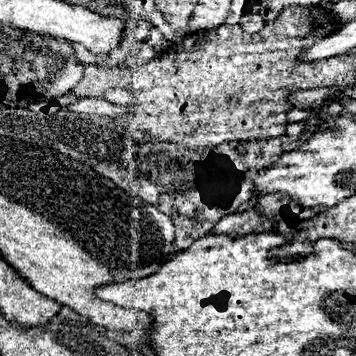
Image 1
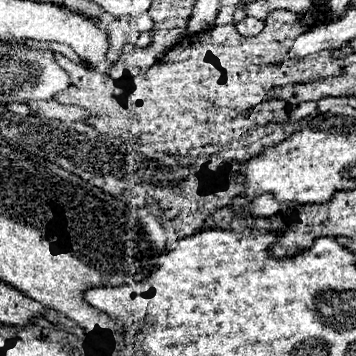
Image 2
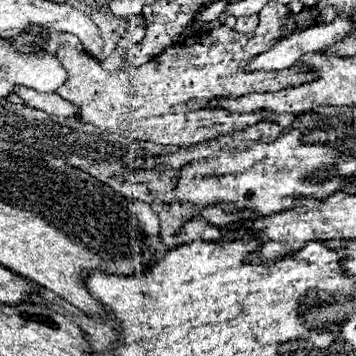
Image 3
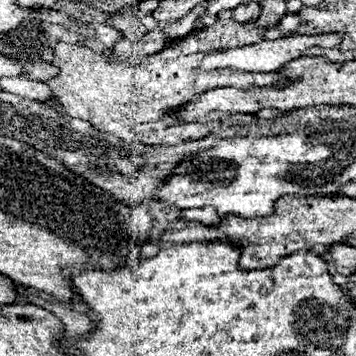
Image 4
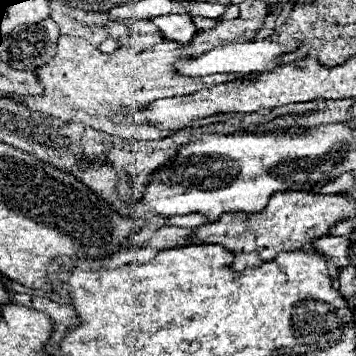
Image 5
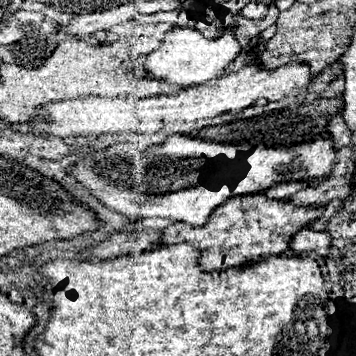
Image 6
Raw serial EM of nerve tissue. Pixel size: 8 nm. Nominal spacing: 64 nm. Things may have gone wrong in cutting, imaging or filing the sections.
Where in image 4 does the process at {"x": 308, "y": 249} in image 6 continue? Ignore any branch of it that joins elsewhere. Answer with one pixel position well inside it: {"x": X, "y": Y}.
{"x": 347, "y": 258}

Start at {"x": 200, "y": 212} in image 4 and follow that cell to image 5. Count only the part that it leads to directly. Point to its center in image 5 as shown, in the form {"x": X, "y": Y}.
{"x": 194, "y": 220}

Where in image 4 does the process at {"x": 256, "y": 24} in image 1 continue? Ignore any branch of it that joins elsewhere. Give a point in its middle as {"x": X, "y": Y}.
{"x": 245, "y": 12}

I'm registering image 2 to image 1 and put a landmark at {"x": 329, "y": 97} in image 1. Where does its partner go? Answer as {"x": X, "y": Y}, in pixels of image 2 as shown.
{"x": 331, "y": 90}

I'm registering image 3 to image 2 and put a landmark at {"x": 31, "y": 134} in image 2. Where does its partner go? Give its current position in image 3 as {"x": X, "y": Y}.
{"x": 38, "y": 130}

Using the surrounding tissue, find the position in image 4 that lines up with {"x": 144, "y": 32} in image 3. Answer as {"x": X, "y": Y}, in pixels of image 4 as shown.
{"x": 148, "y": 31}

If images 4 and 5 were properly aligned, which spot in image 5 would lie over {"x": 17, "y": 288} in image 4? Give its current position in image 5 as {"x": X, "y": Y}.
{"x": 19, "y": 291}

